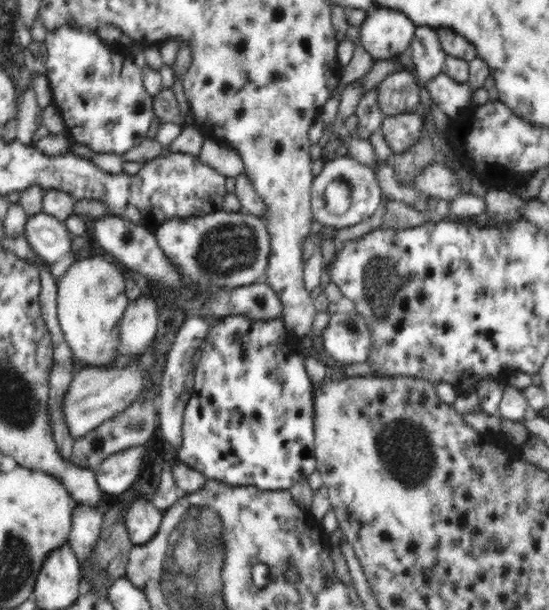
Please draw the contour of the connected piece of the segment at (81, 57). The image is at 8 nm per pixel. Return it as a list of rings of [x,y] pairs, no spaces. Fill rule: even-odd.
[[[59,28],[46,34],[47,58],[45,75],[50,83],[51,104],[59,111],[67,135],[73,141],[89,146],[97,153],[124,155],[146,139],[151,123],[156,119],[153,97],[145,89],[142,69],[117,47],[101,39],[89,29]]]

